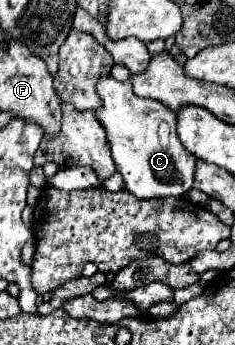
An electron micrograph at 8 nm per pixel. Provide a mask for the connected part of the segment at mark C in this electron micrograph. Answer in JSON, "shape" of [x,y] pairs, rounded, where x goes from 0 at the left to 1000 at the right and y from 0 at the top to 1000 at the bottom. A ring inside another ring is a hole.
{"shape":[[[472,214],[421,226],[404,255],[430,284],[404,336],[447,371],[481,470],[532,522],[532,545],[600,580],[796,562],[821,545],[838,458],[762,412],[745,325],[668,290],[574,278],[557,238],[506,238]]]}

